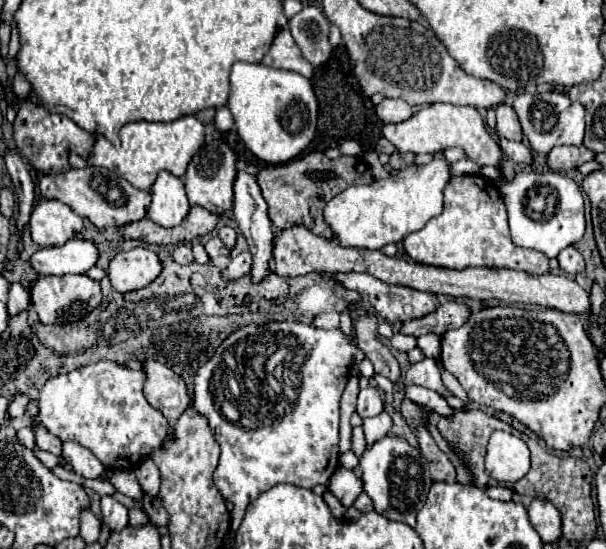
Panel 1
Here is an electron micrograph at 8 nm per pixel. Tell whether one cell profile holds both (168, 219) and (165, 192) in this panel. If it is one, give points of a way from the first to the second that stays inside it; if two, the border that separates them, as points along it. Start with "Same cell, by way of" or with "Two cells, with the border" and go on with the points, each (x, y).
Same cell, by way of (169, 204)

